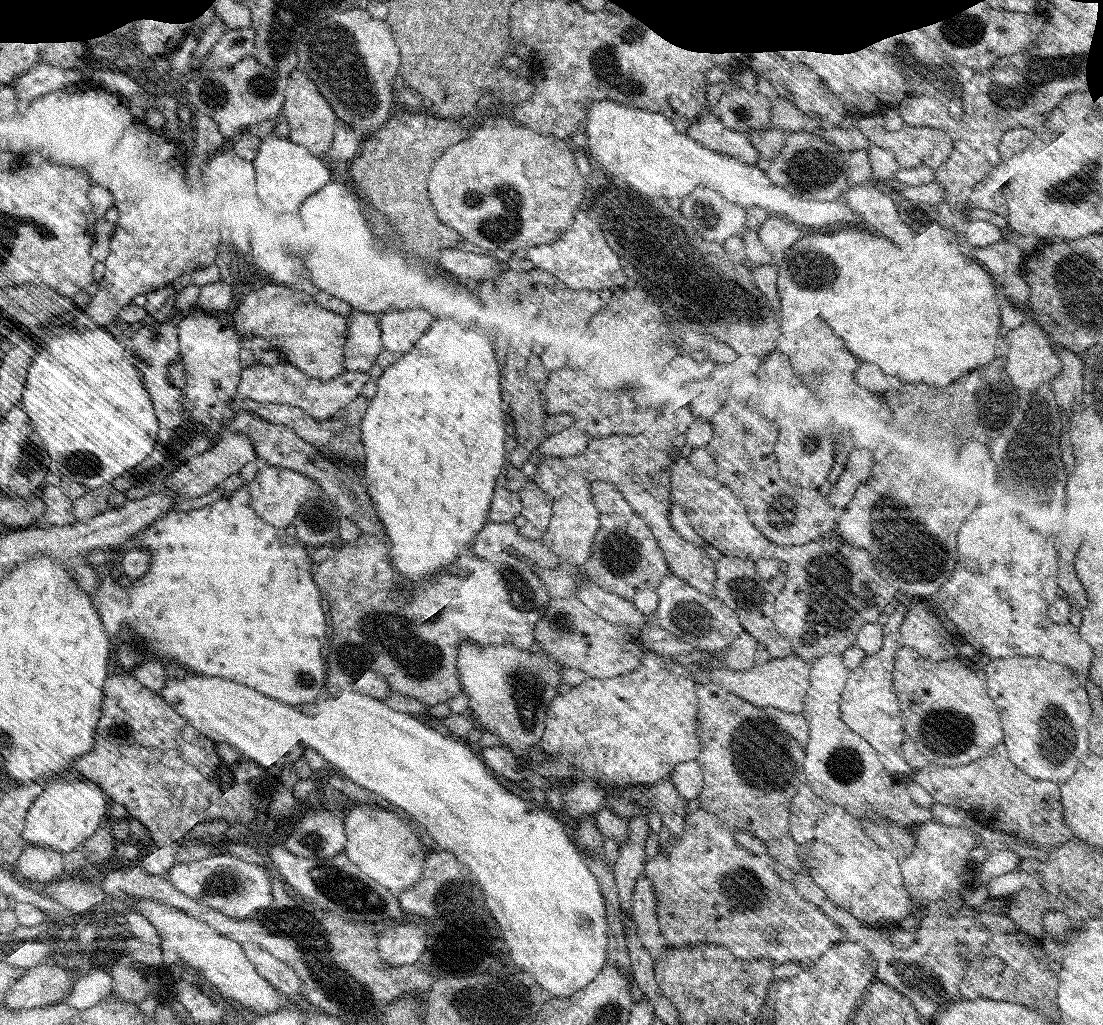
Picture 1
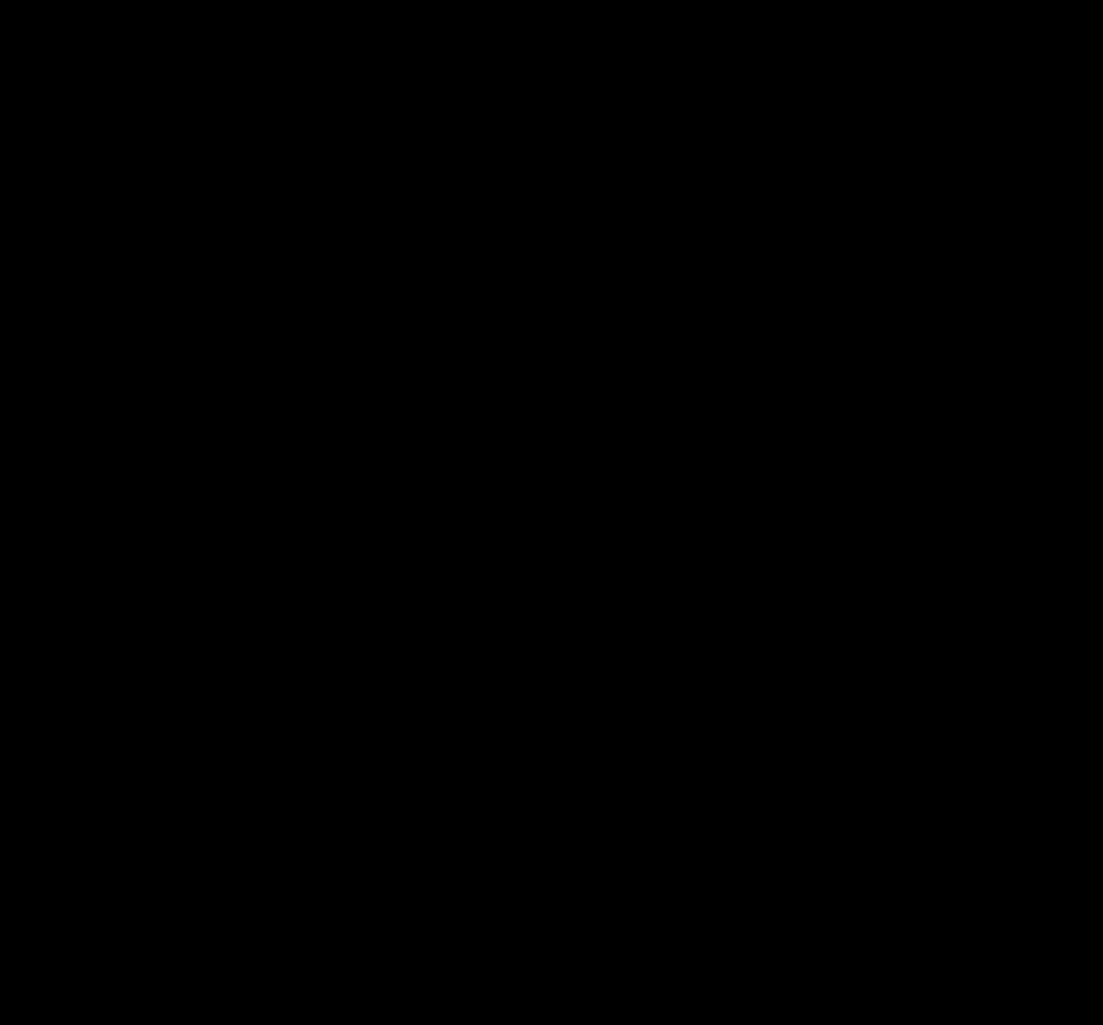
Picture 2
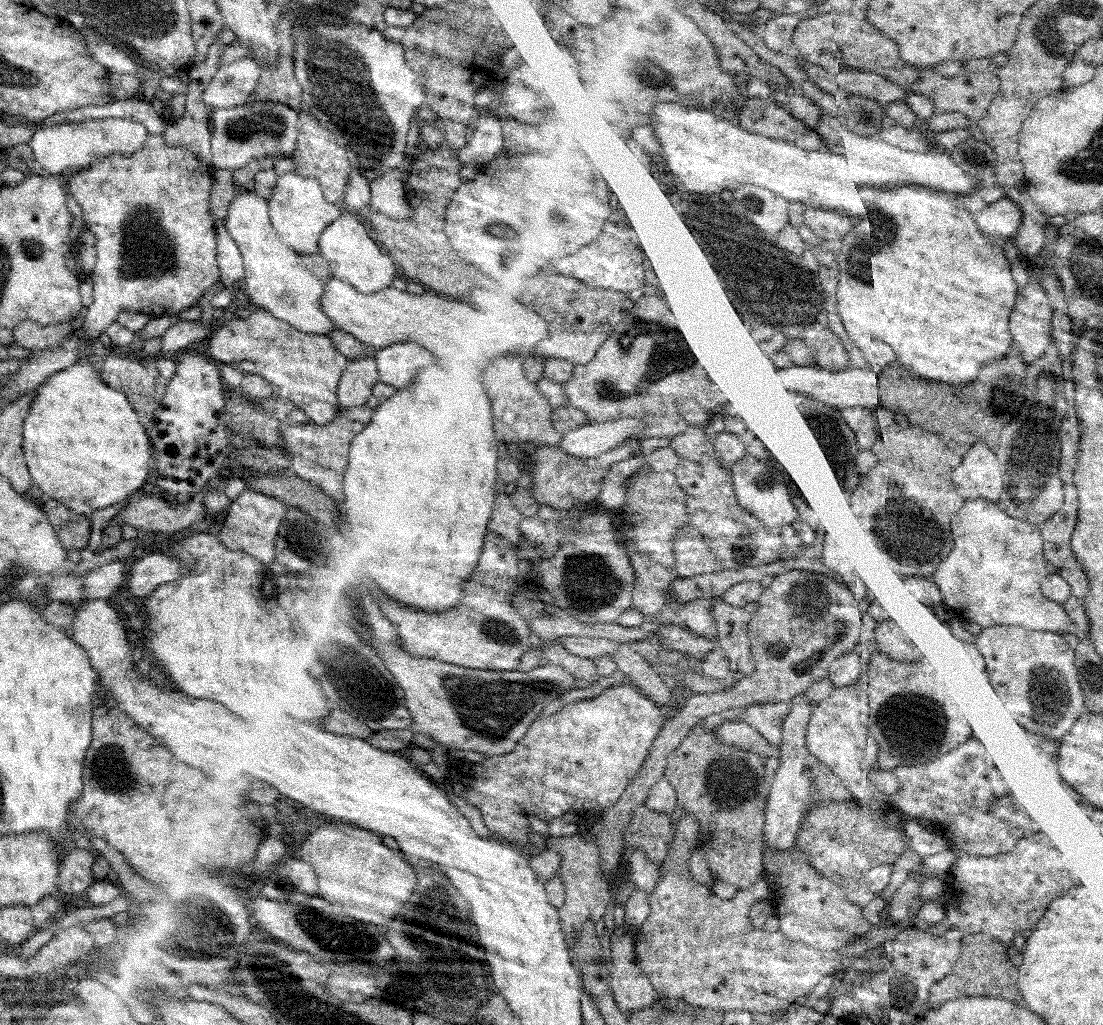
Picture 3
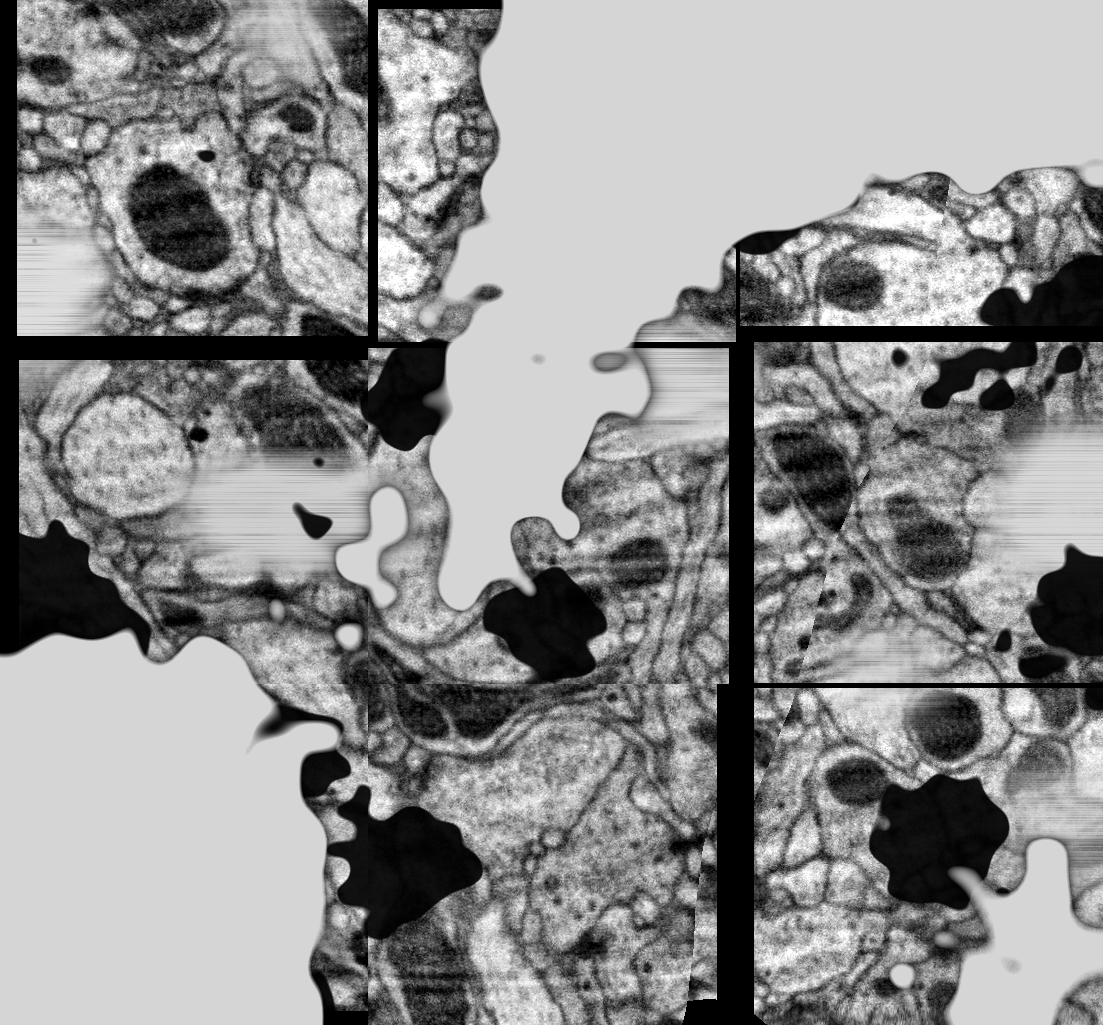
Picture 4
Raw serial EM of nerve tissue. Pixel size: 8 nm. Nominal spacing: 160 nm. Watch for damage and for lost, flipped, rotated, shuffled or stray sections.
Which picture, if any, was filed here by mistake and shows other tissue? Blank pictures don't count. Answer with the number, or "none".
none

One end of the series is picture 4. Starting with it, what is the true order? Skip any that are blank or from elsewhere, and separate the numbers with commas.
4, 3, 1

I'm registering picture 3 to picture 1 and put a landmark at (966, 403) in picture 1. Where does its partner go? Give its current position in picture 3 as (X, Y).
(972, 386)

